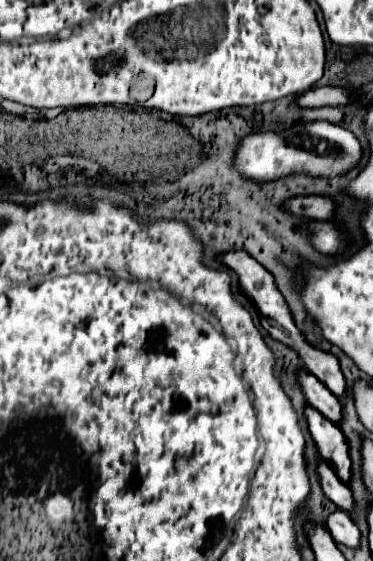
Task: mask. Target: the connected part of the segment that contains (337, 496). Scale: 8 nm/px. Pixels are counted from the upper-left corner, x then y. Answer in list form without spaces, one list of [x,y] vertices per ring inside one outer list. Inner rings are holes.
[[[327,463],[319,465],[319,475],[321,475],[321,487],[325,491],[325,495],[343,511],[355,513],[355,499],[351,489],[329,469]]]

